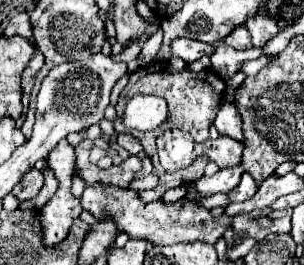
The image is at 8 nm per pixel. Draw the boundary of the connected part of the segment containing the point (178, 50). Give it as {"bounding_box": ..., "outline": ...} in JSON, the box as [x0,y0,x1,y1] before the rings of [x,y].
{"bounding_box":[170,38,214,64],"outline":[[[176,38],[172,44],[170,44],[170,52],[172,56],[178,56],[182,58],[186,64],[198,60],[204,52],[206,54],[212,54],[214,52],[214,46],[210,44],[202,44],[198,40],[190,40],[190,38]]]}

